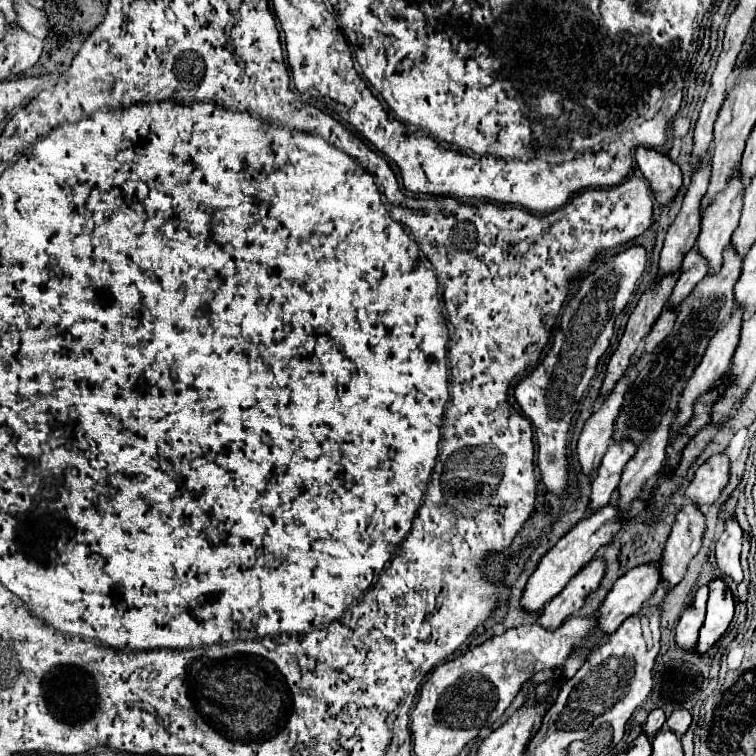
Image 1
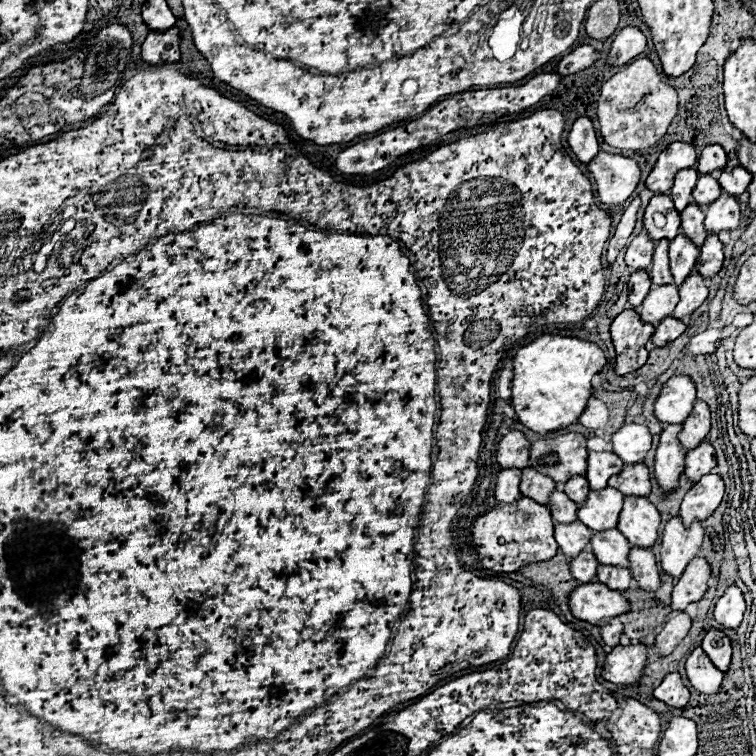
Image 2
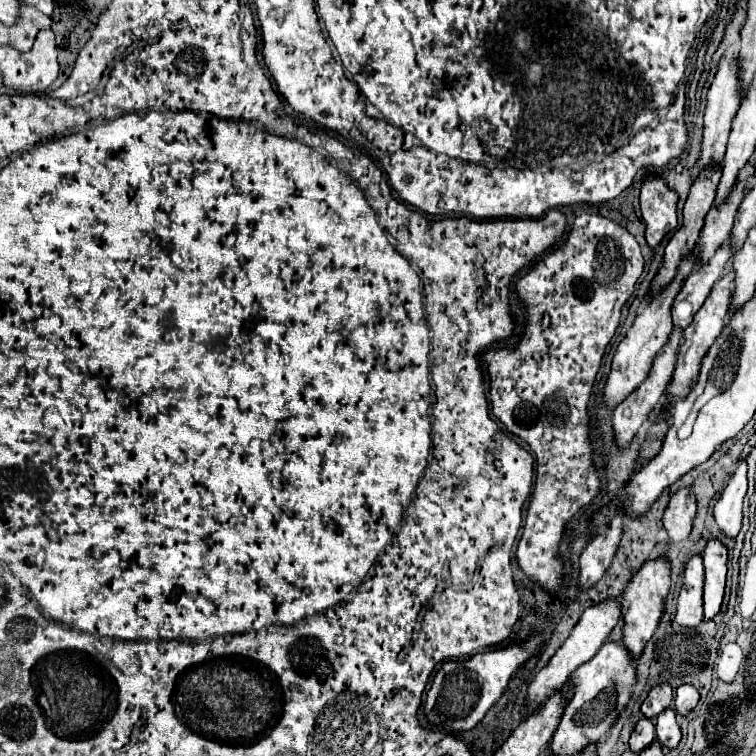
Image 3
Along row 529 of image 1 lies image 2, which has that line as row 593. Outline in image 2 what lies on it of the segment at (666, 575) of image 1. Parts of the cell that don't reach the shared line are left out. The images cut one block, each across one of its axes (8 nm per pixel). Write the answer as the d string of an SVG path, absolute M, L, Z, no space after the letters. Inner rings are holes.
M694 558L686 566L686 570L678 578L678 582L674 584L672 610L684 610L690 602L698 602L708 590L710 576L712 576L712 568L710 568L708 560Z

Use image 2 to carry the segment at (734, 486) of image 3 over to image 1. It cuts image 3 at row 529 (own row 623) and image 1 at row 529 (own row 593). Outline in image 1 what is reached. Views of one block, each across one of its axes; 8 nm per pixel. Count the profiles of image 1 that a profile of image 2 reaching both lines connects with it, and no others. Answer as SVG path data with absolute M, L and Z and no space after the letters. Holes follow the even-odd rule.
M728 520L724 534L716 542L716 562L720 572L734 584L742 582L740 546L742 546L742 528L738 526L736 520Z

